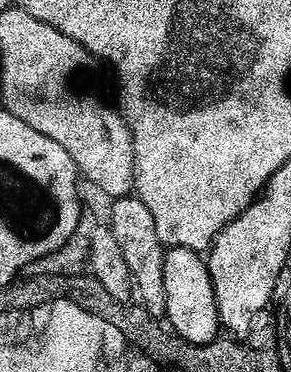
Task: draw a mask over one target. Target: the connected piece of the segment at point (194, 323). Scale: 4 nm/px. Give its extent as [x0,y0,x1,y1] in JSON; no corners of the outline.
[162,247,222,343]

